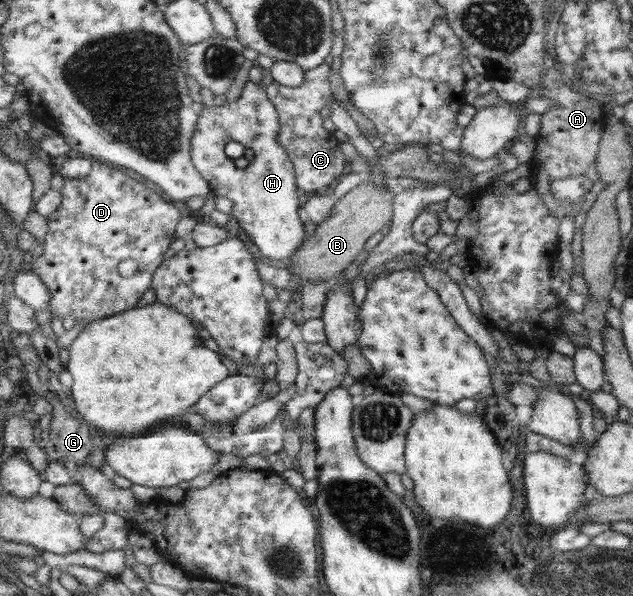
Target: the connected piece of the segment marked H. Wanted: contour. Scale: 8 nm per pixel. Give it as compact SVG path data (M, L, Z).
M248 80L235 104L223 104L216 100L208 106L203 105L197 126L192 145L193 162L209 181L214 196L224 196L233 202L233 226L241 226L265 257L289 265L297 248L301 248L308 237L305 234L305 217L299 198L301 190L296 183L295 168L289 154L279 144L280 112L269 98L266 83Z

